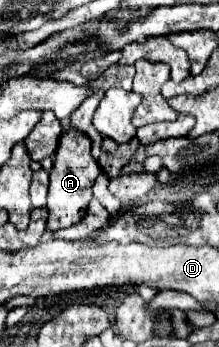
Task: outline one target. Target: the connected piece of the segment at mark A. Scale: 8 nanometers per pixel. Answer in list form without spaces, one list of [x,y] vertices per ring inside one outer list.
[[[66,128],[62,132],[58,150],[54,154],[54,166],[50,170],[50,190],[48,190],[48,230],[58,230],[58,228],[68,228],[76,224],[84,212],[86,206],[92,198],[92,184],[96,176],[100,174],[98,162],[90,154],[92,142],[86,134],[82,134],[76,128]]]

